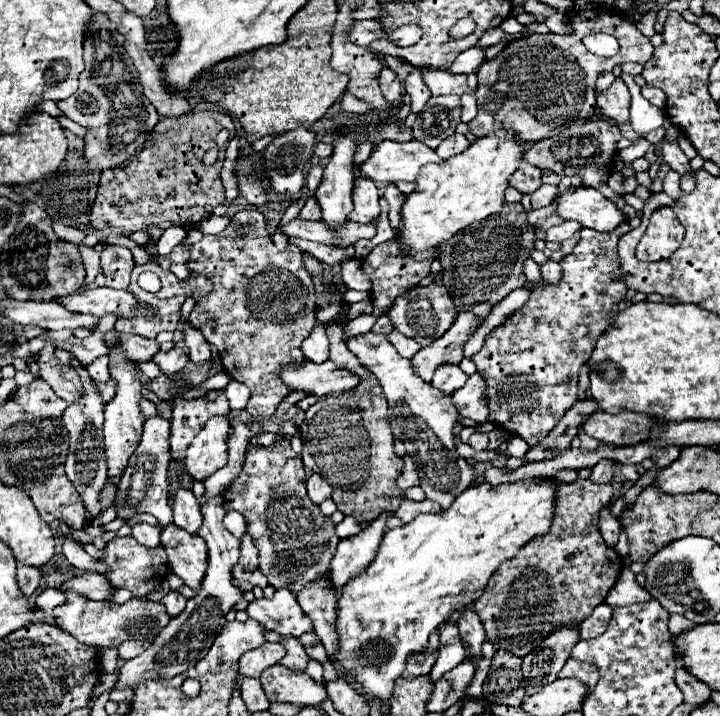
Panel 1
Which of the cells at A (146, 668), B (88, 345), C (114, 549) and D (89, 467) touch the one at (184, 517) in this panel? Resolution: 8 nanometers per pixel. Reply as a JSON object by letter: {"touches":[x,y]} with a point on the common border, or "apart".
{"A":{"touches":[202,518]},"B":"apart","C":"apart","D":"apart"}

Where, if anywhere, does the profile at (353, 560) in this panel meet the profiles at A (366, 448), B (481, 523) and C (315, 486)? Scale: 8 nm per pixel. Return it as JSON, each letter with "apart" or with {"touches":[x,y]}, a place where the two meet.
{"A":{"touches":[378,516]},"B":{"touches":[365,568]},"C":"apart"}

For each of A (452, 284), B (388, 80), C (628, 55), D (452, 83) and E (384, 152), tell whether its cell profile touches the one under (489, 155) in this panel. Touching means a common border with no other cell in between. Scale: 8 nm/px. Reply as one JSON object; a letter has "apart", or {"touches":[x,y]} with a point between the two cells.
{"A":{"touches":[470,225]},"B":"apart","C":{"touches":[502,130]},"D":"apart","E":{"touches":[423,166]}}

